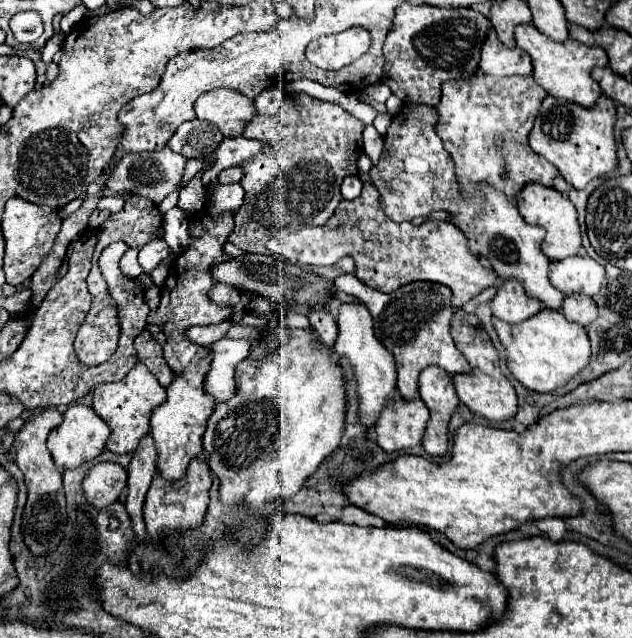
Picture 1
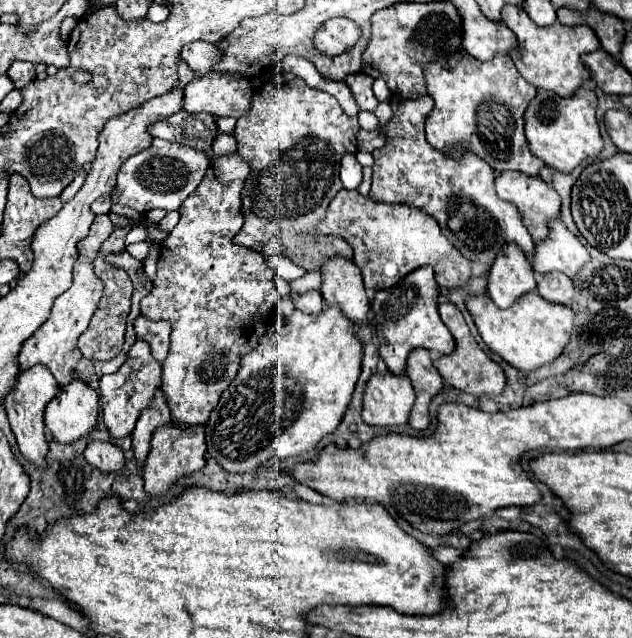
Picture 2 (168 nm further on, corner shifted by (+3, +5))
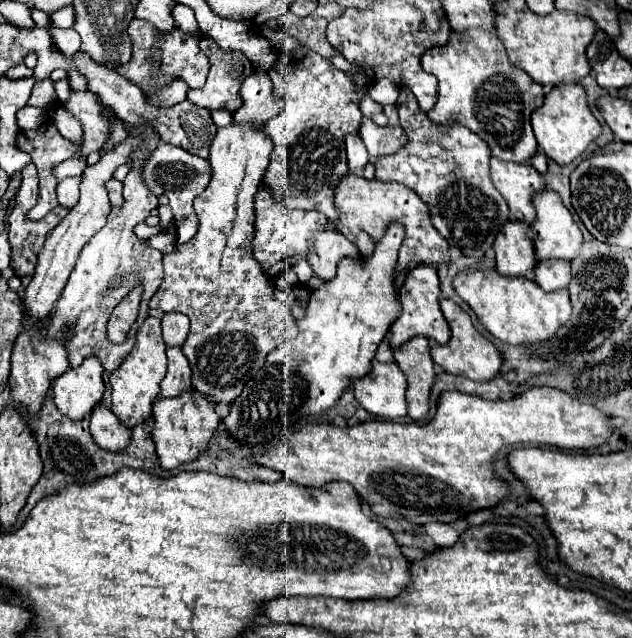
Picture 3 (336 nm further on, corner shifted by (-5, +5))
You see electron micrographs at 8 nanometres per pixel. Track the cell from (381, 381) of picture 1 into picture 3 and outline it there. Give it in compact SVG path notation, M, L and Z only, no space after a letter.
M326 228L312 234L312 246L308 248L308 264L314 268L314 274L322 280L330 280L336 274L336 266L344 256L358 256L358 248L338 230Z

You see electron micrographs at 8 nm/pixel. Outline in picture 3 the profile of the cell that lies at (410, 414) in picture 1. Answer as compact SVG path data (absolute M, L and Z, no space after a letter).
M374 360L372 370L352 382L352 392L360 406L382 420L406 416L406 378L394 362Z

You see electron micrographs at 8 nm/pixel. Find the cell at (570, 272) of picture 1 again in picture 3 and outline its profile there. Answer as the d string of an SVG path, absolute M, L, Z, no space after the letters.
M544 188L532 196L532 204L536 208L536 218L530 224L530 228L532 228L532 232L536 232L536 238L534 238L536 256L540 260L548 260L548 258L572 260L572 258L576 258L576 254L580 250L580 242L582 242L582 232L580 232L578 224L574 222L572 214L568 212L568 208L562 204L560 194L550 188Z

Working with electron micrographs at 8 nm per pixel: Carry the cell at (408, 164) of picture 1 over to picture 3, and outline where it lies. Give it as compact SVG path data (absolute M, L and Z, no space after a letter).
M400 88L400 96L396 100L398 112L400 112L400 124L408 134L408 144L400 148L398 152L390 156L382 156L376 160L376 178L380 182L398 182L414 190L422 202L430 208L432 224L434 228L448 240L448 244L456 246L464 256L474 256L474 258L484 258L494 242L494 236L498 234L500 226L508 220L508 204L500 196L496 188L492 188L490 182L490 148L488 144L468 130L466 126L460 126L458 122L452 124L436 124L432 122L424 110L420 110L416 96L408 88Z

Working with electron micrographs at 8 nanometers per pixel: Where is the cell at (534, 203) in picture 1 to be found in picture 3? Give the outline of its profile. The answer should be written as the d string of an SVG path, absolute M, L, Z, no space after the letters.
M496 156L490 158L490 178L494 188L504 196L510 218L532 224L532 194L544 188L544 178L530 164L504 162Z

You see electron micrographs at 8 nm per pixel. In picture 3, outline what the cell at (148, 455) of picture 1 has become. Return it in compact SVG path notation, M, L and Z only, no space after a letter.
M168 346L168 372L162 380L160 396L176 396L190 388L190 362L180 346Z

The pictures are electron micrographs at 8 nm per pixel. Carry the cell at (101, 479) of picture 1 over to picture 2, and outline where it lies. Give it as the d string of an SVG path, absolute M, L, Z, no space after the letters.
M90 442L84 450L84 458L90 466L94 466L100 472L120 472L126 464L124 454L118 446L110 442Z

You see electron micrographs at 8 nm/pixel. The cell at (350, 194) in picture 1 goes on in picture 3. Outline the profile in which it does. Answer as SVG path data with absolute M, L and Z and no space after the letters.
M346 134L346 154L348 154L348 166L354 174L362 174L364 166L368 164L368 152L358 134Z

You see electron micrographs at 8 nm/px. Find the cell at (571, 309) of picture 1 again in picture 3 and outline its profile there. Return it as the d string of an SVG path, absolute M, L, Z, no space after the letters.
M538 260L534 266L534 280L546 292L554 292L558 288L568 288L572 274L568 260Z

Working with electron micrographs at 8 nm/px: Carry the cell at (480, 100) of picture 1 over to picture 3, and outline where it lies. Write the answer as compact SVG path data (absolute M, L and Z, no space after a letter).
M476 28L452 32L446 46L430 48L422 54L422 68L438 78L438 100L428 112L438 124L460 122L480 134L500 160L518 164L528 162L536 154L536 138L530 126L530 114L544 100L544 90L522 68L510 64L504 44L494 32Z

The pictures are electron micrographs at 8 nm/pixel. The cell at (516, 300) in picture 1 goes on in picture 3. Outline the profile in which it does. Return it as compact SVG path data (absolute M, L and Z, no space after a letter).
M508 220L494 240L496 270L504 276L526 276L534 270L536 256L532 240L528 238L528 224Z

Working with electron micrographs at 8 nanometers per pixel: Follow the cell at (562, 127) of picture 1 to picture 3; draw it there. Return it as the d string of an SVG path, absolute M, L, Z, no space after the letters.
M558 84L554 86L540 108L532 112L532 128L534 136L538 140L538 146L544 150L544 154L558 162L560 166L574 162L586 148L590 146L592 140L598 138L602 132L600 122L592 116L588 102L586 102L586 92L580 84Z

